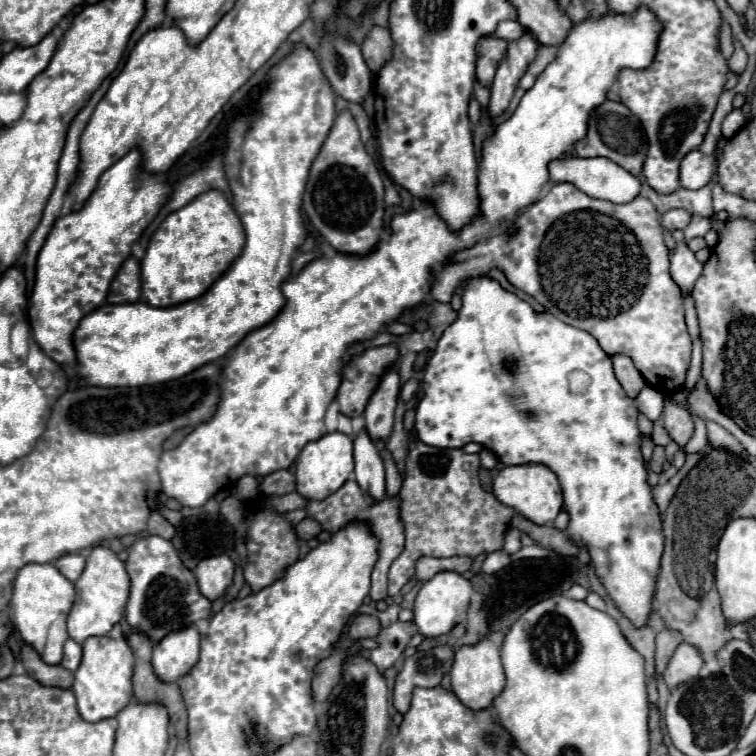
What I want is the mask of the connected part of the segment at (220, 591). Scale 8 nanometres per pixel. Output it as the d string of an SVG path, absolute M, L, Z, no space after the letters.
M221 554L217 558L201 560L193 572L197 576L201 594L205 594L205 598L209 598L213 602L213 600L221 598L225 594L225 590L231 586L235 564L231 570L231 558Z

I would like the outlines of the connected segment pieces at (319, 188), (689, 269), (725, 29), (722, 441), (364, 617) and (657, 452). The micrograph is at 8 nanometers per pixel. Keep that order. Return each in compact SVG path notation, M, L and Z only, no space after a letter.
M349 110L337 114L321 152L311 166L305 212L309 222L341 254L365 256L381 240L385 216L383 182L373 158L363 148L357 124Z
M673 230L671 236L675 240L675 246L671 250L671 276L677 282L677 286L681 288L681 292L687 294L693 288L695 280L701 276L703 264L687 248L687 244L683 240L683 230Z
M723 22L723 26L721 26L721 38L719 40L721 40L723 56L731 58L731 54L733 54L733 36L731 36L731 28L729 28L727 22Z
M707 420L705 426L707 426L707 436L709 436L711 446L729 446L729 450L741 450L741 454L749 456L747 450L737 442L737 438L733 438L723 426L719 426L719 424L711 422L711 420Z
M357 614L353 618L353 624L349 626L351 638L377 638L381 632L379 618L369 614Z
M655 446L653 458L651 458L651 462L649 462L649 468L651 468L653 472L661 472L663 462L665 462L665 448L663 448L663 446Z

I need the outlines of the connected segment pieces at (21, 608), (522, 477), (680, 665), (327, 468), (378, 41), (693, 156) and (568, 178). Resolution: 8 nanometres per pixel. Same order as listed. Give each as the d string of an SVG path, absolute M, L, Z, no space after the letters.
M27 564L19 570L9 610L21 638L39 652L45 664L59 664L63 658L63 644L69 638L65 626L69 606L73 606L73 584L53 564Z
M541 464L505 466L493 480L493 494L501 504L513 508L517 514L537 524L551 524L557 518L559 510L563 508L563 494L557 476Z
M687 642L679 644L675 654L671 656L665 672L663 672L667 686L673 688L673 686L679 686L681 682L685 682L685 678L695 678L697 670L701 670L703 662L705 660L703 660L697 646L687 644Z
M341 432L325 434L323 438L309 442L297 462L295 462L295 482L297 492L307 500L325 500L329 494L337 492L353 472L353 438Z
M373 26L361 44L361 52L363 52L363 58L365 58L367 66L371 68L371 72L379 72L383 62L387 62L393 52L393 42L391 42L389 30L381 28L381 26Z
M693 150L681 162L681 172L679 172L681 186L689 190L699 190L711 180L713 170L715 170L713 156L705 156L703 152Z
M567 154L563 158L549 162L549 180L551 182L571 182L587 196L609 200L615 204L631 202L641 190L641 180L637 176L629 174L625 168L617 166L613 160L609 160L609 158L579 158L573 154Z

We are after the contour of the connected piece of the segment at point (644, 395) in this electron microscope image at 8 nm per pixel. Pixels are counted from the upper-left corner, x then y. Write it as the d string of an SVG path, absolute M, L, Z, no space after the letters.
M645 386L645 390L641 390L641 394L635 398L635 404L641 414L655 422L663 412L663 394L655 392L651 386Z

